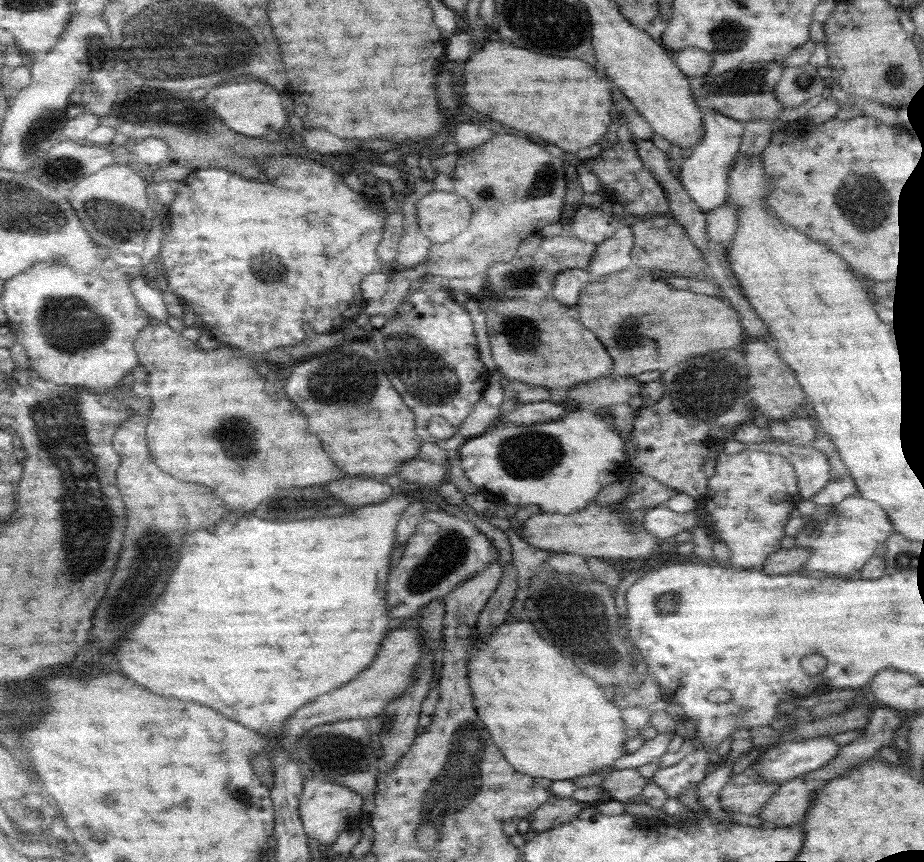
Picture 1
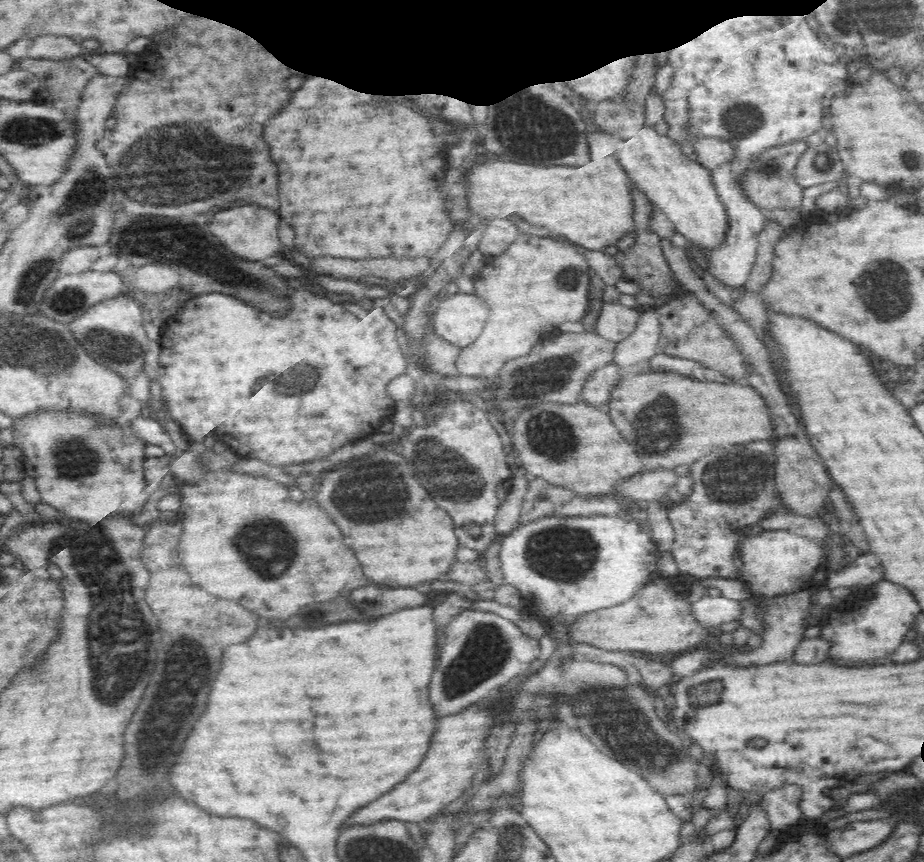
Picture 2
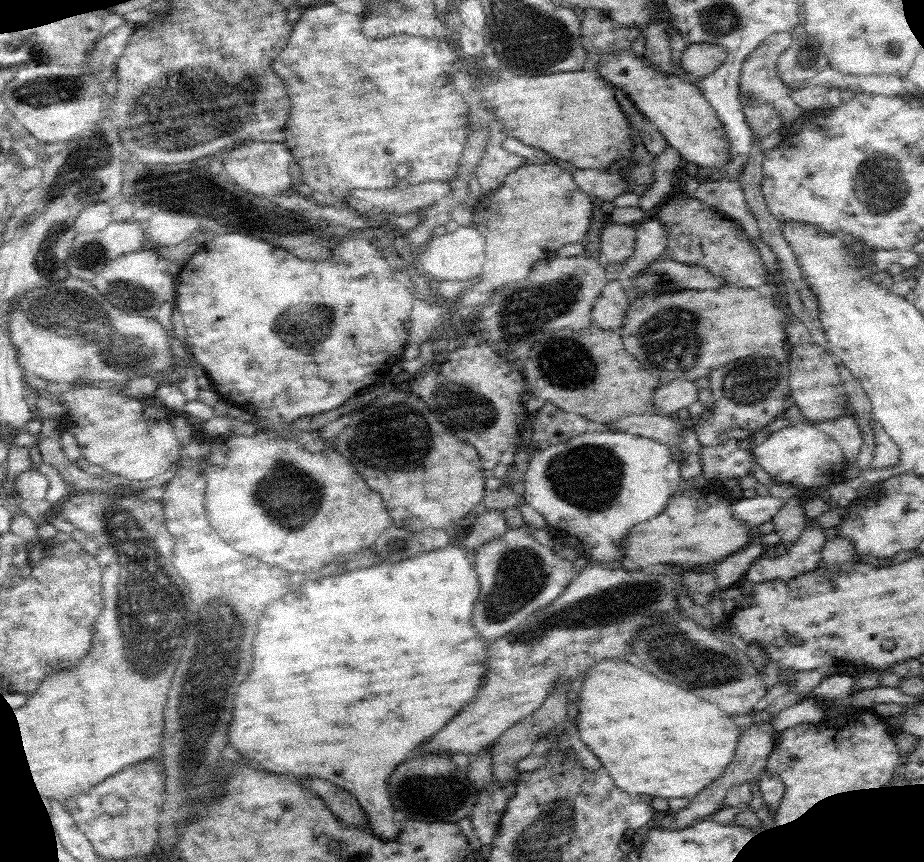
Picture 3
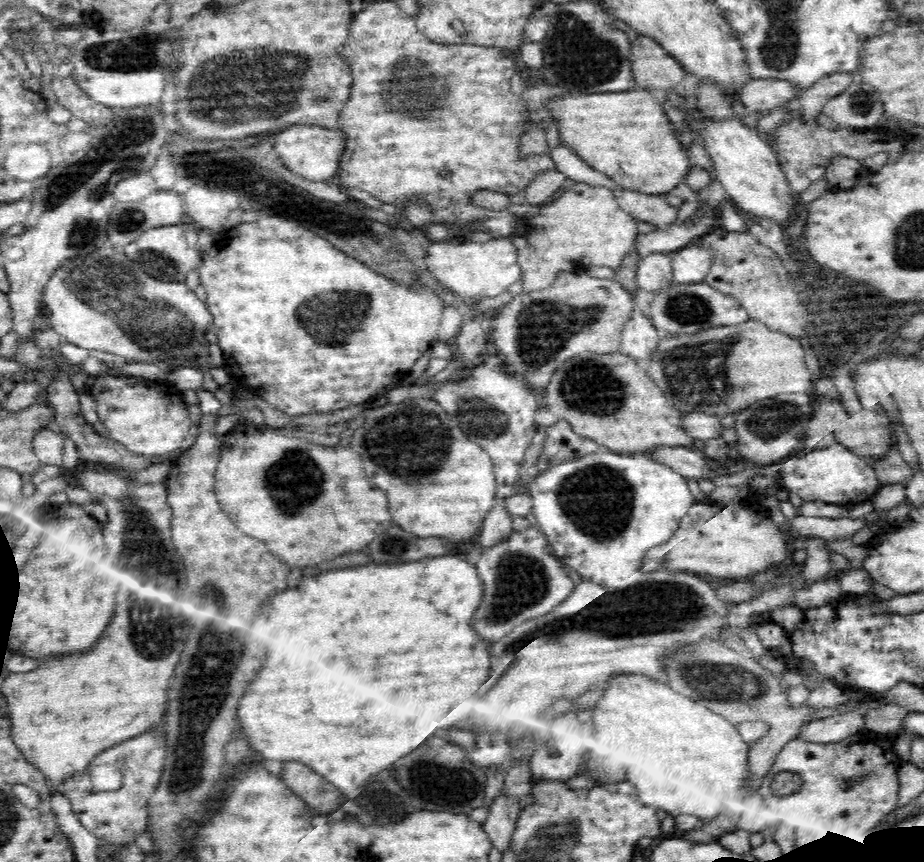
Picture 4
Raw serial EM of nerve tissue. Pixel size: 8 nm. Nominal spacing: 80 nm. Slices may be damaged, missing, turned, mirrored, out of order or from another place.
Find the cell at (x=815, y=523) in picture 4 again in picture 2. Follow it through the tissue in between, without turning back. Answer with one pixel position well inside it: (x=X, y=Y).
(x=716, y=610)

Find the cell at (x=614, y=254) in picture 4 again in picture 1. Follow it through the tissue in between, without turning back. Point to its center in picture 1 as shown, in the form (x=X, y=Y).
(x=515, y=188)

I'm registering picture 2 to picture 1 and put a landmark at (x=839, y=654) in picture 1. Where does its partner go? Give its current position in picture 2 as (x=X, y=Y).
(x=877, y=735)

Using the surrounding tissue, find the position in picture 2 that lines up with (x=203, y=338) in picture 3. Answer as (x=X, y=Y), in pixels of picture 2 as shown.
(x=178, y=395)

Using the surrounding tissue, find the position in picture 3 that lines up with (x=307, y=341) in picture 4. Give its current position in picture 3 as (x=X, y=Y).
(x=285, y=354)

